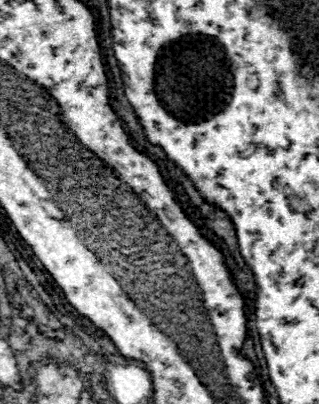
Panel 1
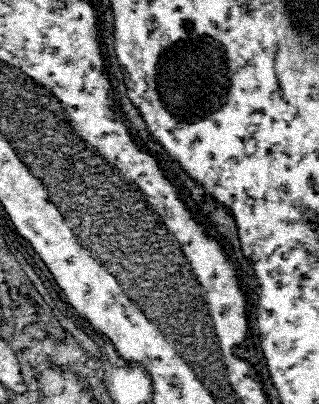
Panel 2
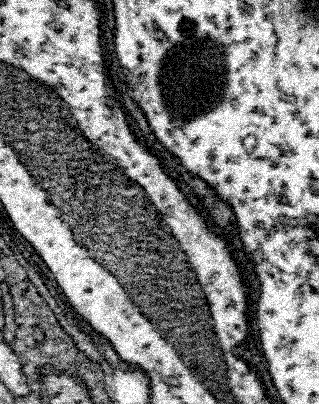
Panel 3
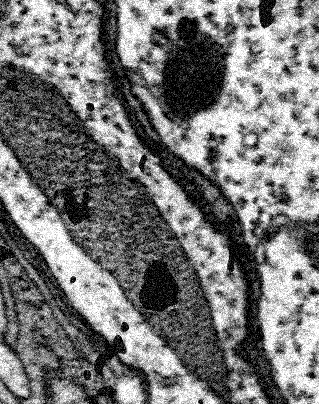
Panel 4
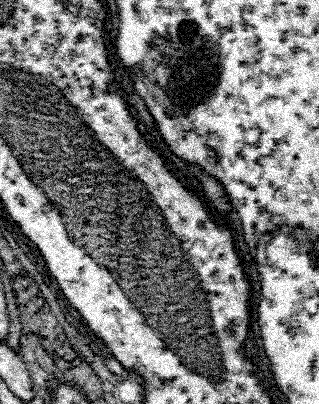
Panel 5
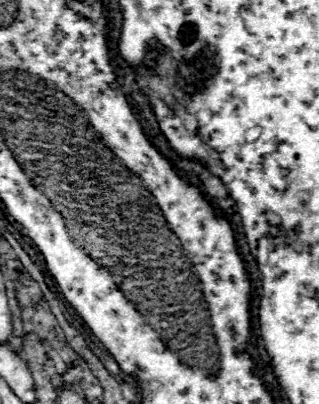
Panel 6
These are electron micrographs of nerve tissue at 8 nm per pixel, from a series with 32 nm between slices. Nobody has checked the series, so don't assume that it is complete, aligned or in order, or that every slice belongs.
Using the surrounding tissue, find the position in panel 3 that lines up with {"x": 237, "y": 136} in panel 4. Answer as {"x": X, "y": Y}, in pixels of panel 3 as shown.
{"x": 237, "y": 136}

